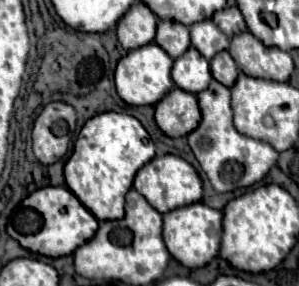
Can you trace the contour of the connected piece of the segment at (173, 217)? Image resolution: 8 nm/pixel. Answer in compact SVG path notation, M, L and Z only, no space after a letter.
M191 203L173 209L163 215L163 239L169 253L185 267L197 269L205 267L219 253L221 241L221 211L207 207L205 203Z

